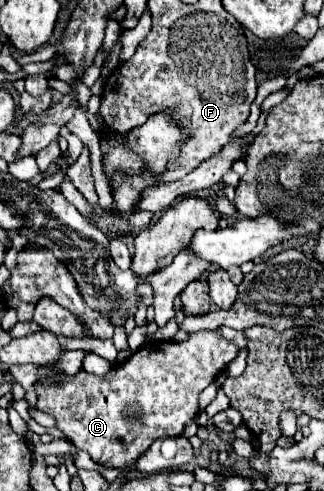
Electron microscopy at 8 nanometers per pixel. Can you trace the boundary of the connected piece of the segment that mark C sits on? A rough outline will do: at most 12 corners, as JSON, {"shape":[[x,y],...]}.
{"shape":[[212,330],[38,386],[104,468],[180,436],[240,348]]}

